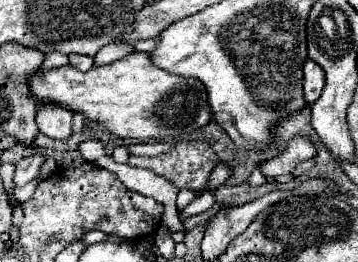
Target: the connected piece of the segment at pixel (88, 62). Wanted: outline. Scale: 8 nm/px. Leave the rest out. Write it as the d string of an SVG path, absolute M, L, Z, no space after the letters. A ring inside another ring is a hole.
M70 54L70 64L81 72L87 72L94 64L92 56L84 56L84 54Z

